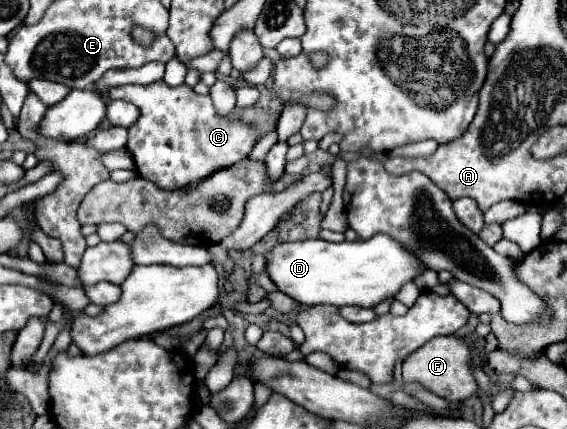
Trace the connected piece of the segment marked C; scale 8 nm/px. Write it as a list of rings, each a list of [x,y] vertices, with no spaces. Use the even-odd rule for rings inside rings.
[[[155,81],[149,85],[121,85],[117,89],[111,89],[111,99],[125,99],[133,103],[139,109],[139,119],[127,127],[129,139],[127,139],[127,151],[133,155],[135,167],[143,179],[153,181],[157,187],[173,191],[179,187],[185,187],[187,183],[193,183],[211,171],[225,169],[241,159],[245,159],[255,141],[259,139],[261,133],[275,129],[277,123],[277,113],[269,109],[259,109],[259,107],[247,107],[247,109],[235,109],[227,117],[217,117],[211,97],[207,95],[197,95],[191,87],[179,85],[171,87],[165,81]]]

